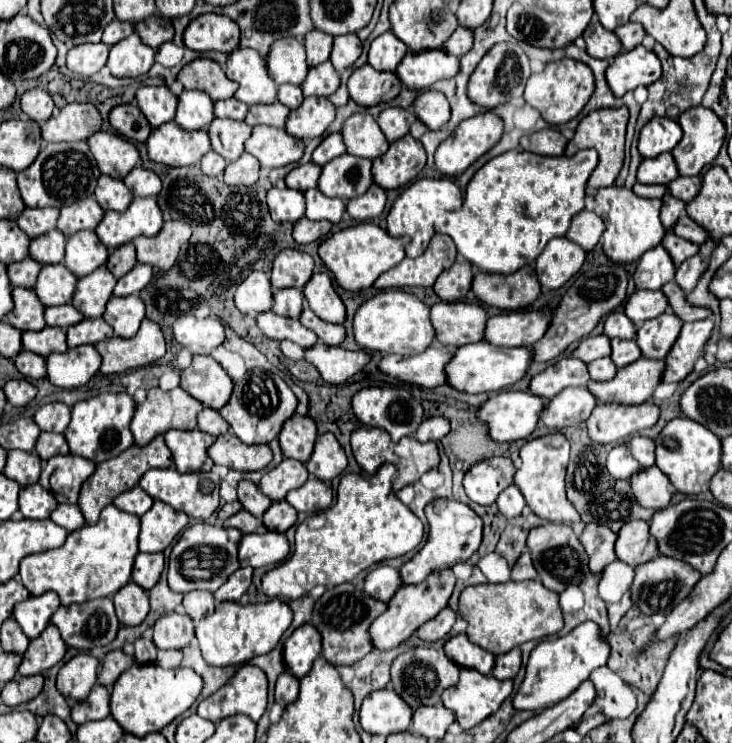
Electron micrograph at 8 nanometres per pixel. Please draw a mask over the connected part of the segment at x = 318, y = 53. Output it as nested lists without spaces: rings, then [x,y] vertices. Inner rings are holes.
[[[312,29],[306,35],[306,53],[308,53],[308,65],[316,67],[320,63],[324,63],[330,57],[332,51],[332,37],[328,37],[326,33]]]

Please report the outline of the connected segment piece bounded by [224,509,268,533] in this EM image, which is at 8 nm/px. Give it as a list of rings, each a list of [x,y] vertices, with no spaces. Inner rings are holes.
[[[244,509],[238,511],[236,515],[232,515],[230,519],[226,519],[226,521],[224,521],[224,527],[236,527],[236,529],[240,529],[242,533],[266,533],[266,531],[268,531],[268,529],[264,527],[262,519],[250,515],[250,513],[244,511]]]

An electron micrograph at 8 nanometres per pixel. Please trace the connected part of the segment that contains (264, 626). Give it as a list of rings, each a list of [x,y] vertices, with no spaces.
[[[272,599],[268,603],[256,605],[240,605],[240,603],[218,603],[212,615],[206,615],[196,625],[196,639],[202,649],[202,657],[208,665],[228,667],[228,665],[244,665],[254,657],[270,653],[284,631],[292,623],[292,609],[280,601]]]

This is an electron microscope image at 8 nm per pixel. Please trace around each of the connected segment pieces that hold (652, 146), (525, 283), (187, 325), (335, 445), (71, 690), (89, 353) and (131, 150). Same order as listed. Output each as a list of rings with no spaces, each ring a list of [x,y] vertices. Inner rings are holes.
[[[656,117],[642,127],[638,151],[642,157],[658,157],[664,151],[672,151],[680,139],[682,127],[676,121],[668,117]]]
[[[530,265],[510,275],[478,273],[472,281],[472,291],[484,305],[504,311],[518,311],[528,307],[540,295],[540,283]]]
[[[182,315],[172,325],[174,339],[186,347],[192,355],[210,355],[210,351],[224,343],[224,325],[218,319],[196,319],[194,315]]]
[[[324,433],[318,437],[306,469],[320,481],[332,481],[346,469],[346,453],[332,433]]]
[[[78,653],[72,657],[58,673],[56,687],[66,697],[66,701],[84,701],[96,683],[98,659],[90,653]]]
[[[80,345],[66,353],[52,353],[46,357],[48,381],[62,389],[76,389],[86,385],[100,369],[100,355],[92,345]]]
[[[98,131],[88,139],[88,147],[98,161],[100,171],[116,179],[124,179],[140,161],[138,149],[116,133]]]

